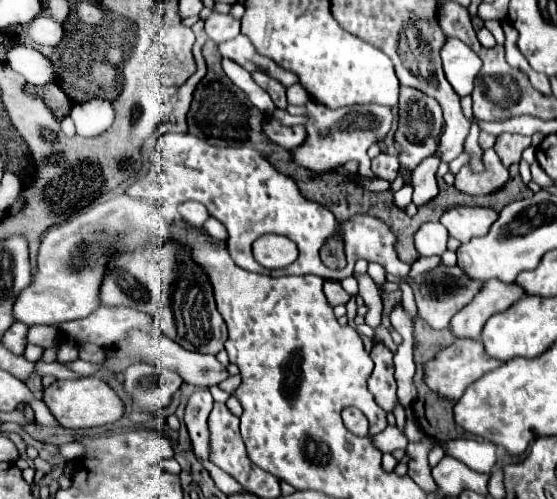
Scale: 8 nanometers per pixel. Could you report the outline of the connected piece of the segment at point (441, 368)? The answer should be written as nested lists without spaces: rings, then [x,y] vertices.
[[[456,339],[450,347],[442,349],[430,363],[426,363],[426,383],[430,383],[430,391],[438,391],[438,395],[446,395],[446,399],[458,401],[468,385],[478,381],[488,371],[500,367],[502,361],[486,355],[480,341],[472,339]]]

